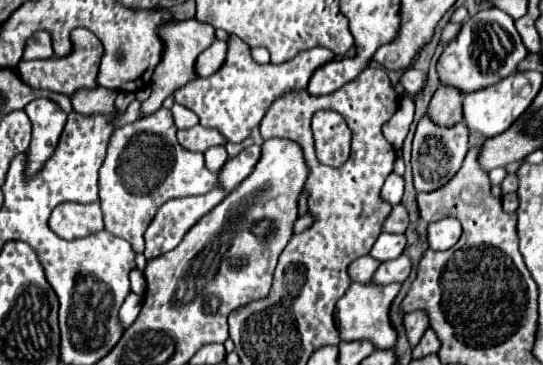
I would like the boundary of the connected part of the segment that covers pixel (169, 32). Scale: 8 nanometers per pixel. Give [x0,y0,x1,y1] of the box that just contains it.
[142,19,216,115]

